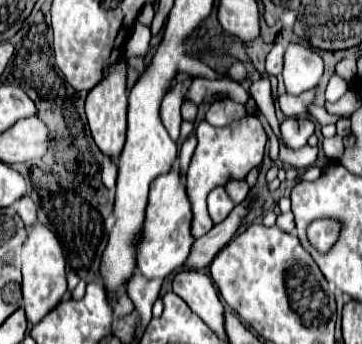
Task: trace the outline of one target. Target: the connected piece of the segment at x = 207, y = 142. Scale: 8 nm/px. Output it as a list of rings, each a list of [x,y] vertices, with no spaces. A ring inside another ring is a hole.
[[[246,115],[240,121],[234,121],[226,127],[214,127],[208,121],[202,121],[196,129],[196,137],[198,137],[198,145],[192,155],[186,187],[188,187],[188,197],[192,199],[192,211],[194,211],[192,235],[196,235],[196,239],[198,239],[214,227],[214,223],[206,211],[206,195],[214,187],[224,185],[230,177],[246,177],[250,173],[250,169],[262,161],[268,135],[256,117]]]

